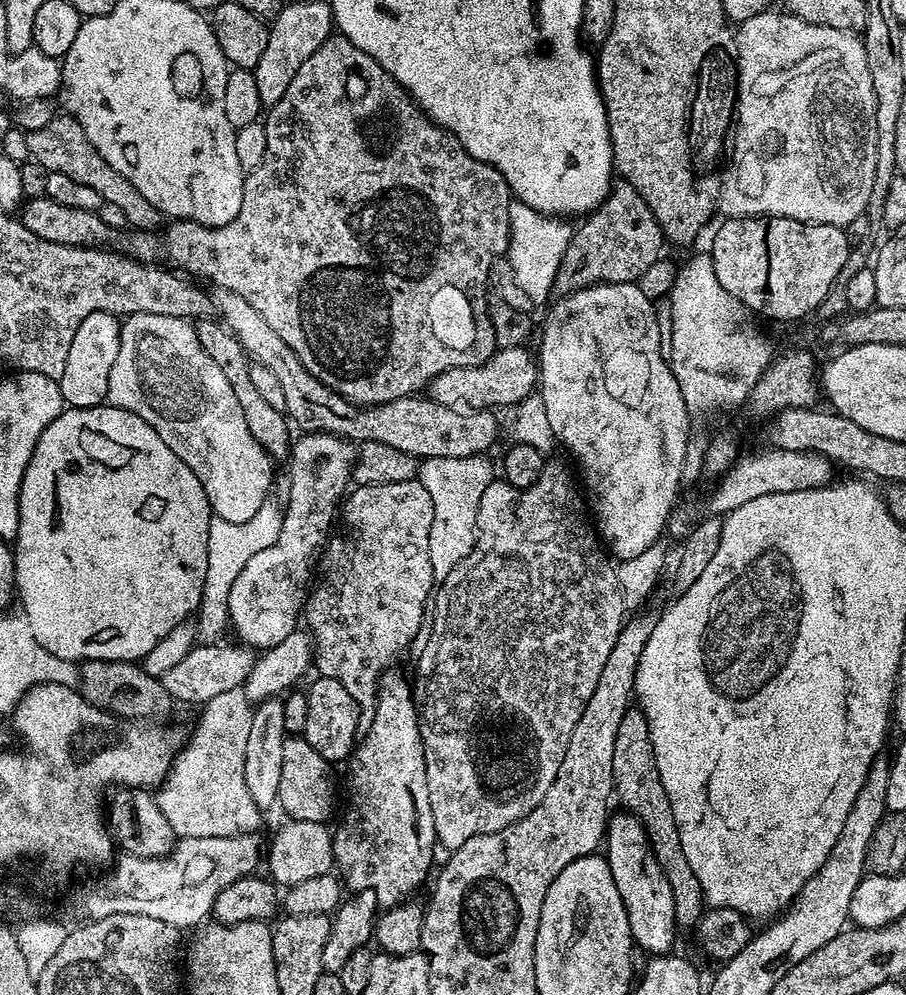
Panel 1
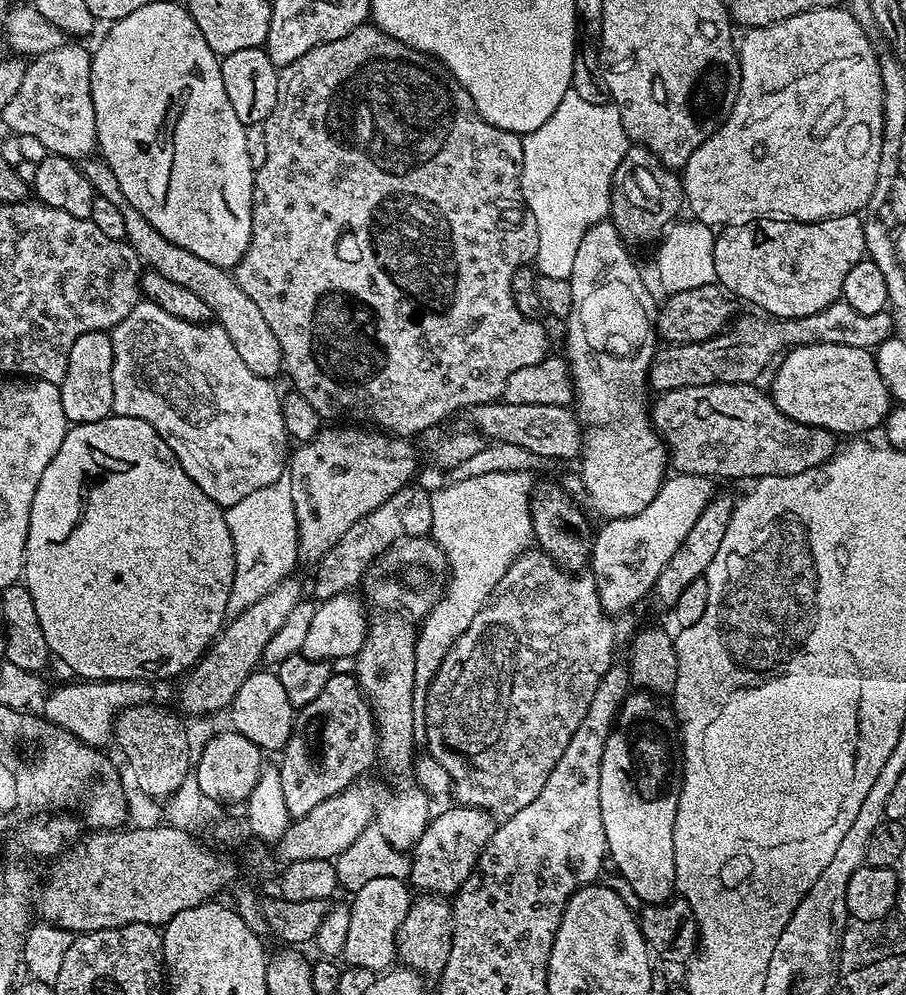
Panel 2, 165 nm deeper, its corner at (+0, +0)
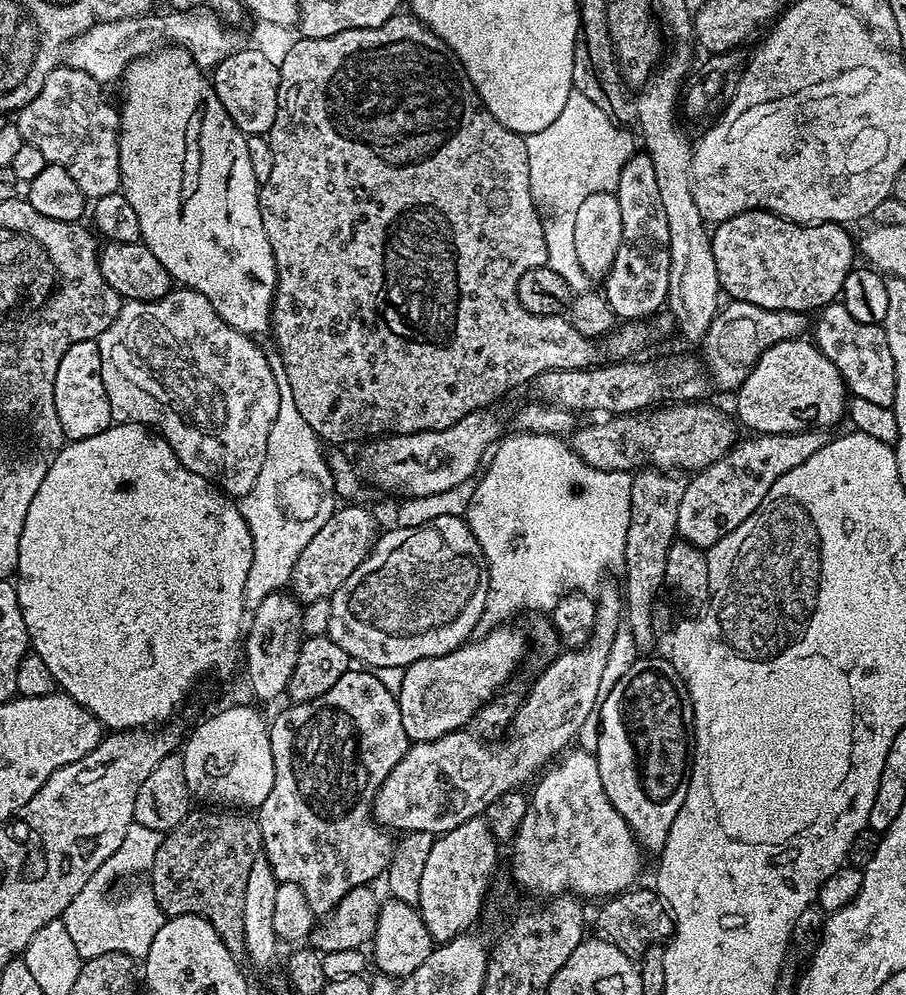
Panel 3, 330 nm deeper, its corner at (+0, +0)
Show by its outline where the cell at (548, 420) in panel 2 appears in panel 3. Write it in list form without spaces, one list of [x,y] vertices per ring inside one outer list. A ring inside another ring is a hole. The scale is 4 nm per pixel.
[[[704,402],[672,403],[676,404],[627,418],[604,418],[601,424],[588,424],[585,428],[584,425],[577,427],[570,436],[570,445],[582,462],[602,471],[628,472],[651,466],[657,470],[683,470],[695,474],[718,462],[718,458],[737,443],[737,425],[729,413],[728,417],[720,408],[700,404]]]

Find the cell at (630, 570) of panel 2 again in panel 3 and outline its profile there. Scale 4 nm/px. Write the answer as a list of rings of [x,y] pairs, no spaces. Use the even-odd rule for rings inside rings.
[[[601,587],[595,597],[595,602],[594,630],[590,638],[580,648],[561,651],[547,661],[548,666],[544,673],[533,682],[528,697],[521,702],[520,708],[518,704],[513,711],[512,723],[506,732],[508,737],[498,741],[497,744],[487,744],[486,741],[479,740],[474,733],[468,732],[472,730],[461,730],[446,734],[442,738],[415,741],[408,747],[406,754],[398,762],[398,766],[390,770],[386,782],[382,782],[376,800],[372,803],[372,815],[377,824],[389,830],[400,828],[401,833],[439,834],[454,830],[462,826],[462,822],[477,819],[481,814],[487,813],[488,808],[502,794],[519,789],[524,786],[520,784],[526,783],[528,779],[531,781],[549,761],[559,757],[569,747],[568,743],[572,744],[577,739],[582,729],[582,722],[589,717],[590,710],[596,708],[602,670],[607,665],[607,658],[614,646],[615,635],[618,634],[626,616],[626,603],[619,587]]]

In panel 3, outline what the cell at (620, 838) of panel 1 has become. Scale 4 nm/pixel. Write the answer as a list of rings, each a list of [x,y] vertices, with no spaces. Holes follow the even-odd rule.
[[[652,654],[641,655],[639,659],[635,660],[633,665],[630,666],[630,670],[627,670],[626,674],[623,674],[622,678],[615,683],[614,690],[607,695],[606,702],[602,703],[602,706],[599,708],[601,726],[595,758],[598,762],[598,774],[602,774],[602,790],[606,790],[606,798],[610,798],[614,810],[618,810],[618,814],[622,814],[622,818],[626,818],[626,822],[636,836],[636,840],[640,843],[641,849],[645,853],[652,852],[652,854],[658,854],[664,848],[666,838],[670,834],[670,826],[674,826],[674,818],[678,818],[678,810],[682,810],[682,802],[688,793],[690,774],[692,773],[696,723],[694,722],[694,710],[692,709],[692,699],[688,693],[688,688],[678,674],[678,670],[674,670],[671,659],[664,657],[663,660],[660,656],[648,655]]]

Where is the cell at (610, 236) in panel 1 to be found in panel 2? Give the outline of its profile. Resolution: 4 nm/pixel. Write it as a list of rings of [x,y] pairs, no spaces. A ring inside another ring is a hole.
[[[636,146],[629,151],[616,171],[617,177],[625,176],[624,196],[632,200],[636,208],[613,207],[610,219],[615,224],[620,237],[629,245],[648,244],[659,241],[669,225],[677,219],[676,211],[685,207],[684,186],[679,175],[673,174],[659,162],[650,159],[650,153],[643,146]]]

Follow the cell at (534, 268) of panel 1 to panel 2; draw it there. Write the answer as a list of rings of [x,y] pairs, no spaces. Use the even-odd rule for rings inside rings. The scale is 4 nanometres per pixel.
[[[574,90],[565,94],[542,126],[523,133],[520,189],[538,226],[534,268],[541,277],[549,281],[571,277],[582,234],[605,219],[613,207],[612,180],[617,179],[618,166],[629,151],[630,141],[616,105],[586,102]]]

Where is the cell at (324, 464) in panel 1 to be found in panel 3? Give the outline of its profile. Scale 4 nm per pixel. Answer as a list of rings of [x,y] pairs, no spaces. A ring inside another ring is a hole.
[[[496,410],[466,414],[466,418],[454,422],[454,426],[446,430],[415,432],[401,436],[393,434],[373,439],[364,452],[368,461],[365,462],[364,468],[362,467],[362,472],[367,483],[377,484],[388,492],[397,492],[397,497],[411,498],[442,494],[442,490],[450,490],[450,486],[471,479],[480,463],[481,466],[485,463],[490,449],[506,432],[505,418],[503,420],[498,413],[492,411]]]

